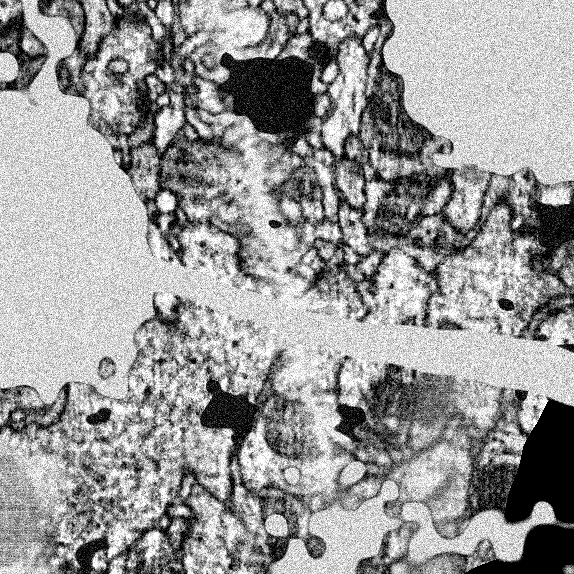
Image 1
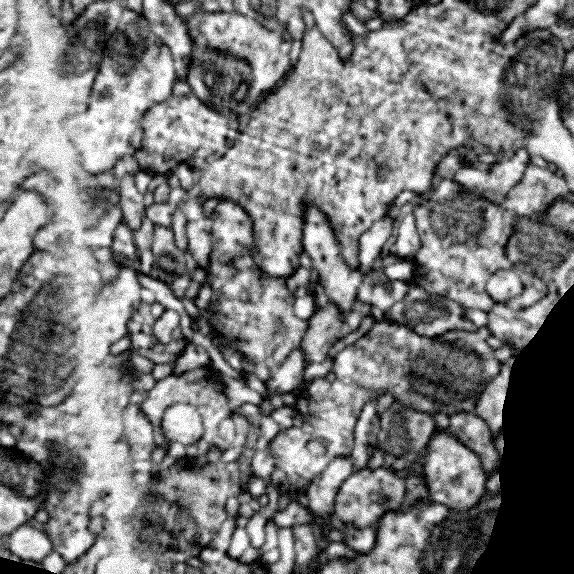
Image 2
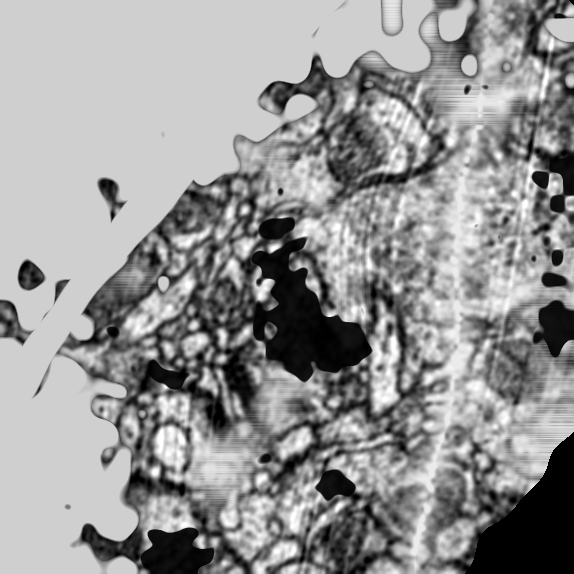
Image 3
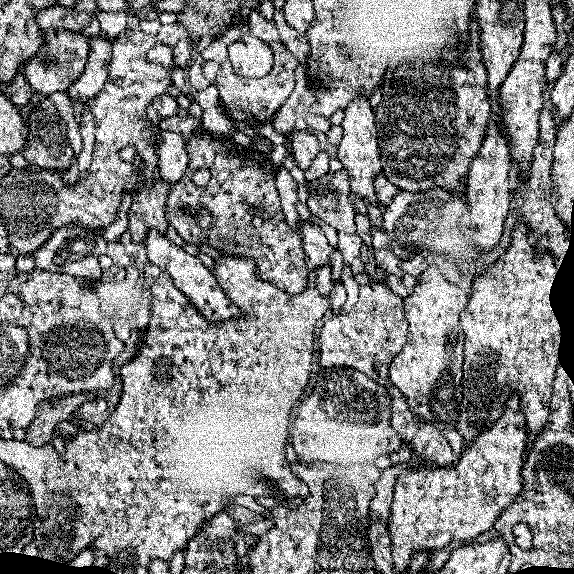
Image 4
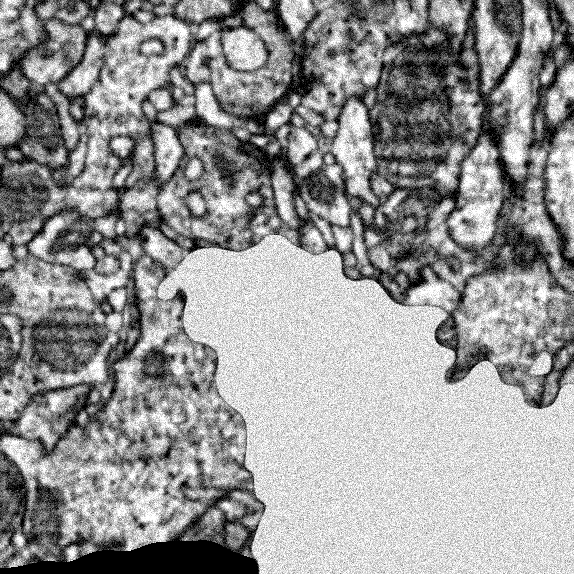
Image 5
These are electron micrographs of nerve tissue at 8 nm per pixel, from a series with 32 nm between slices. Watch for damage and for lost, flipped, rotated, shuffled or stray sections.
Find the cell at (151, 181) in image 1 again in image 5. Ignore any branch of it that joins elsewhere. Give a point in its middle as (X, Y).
(138, 206)

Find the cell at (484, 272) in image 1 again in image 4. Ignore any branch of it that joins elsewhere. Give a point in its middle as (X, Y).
(522, 315)

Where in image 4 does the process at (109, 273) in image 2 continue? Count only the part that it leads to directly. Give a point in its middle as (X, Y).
(386, 191)

